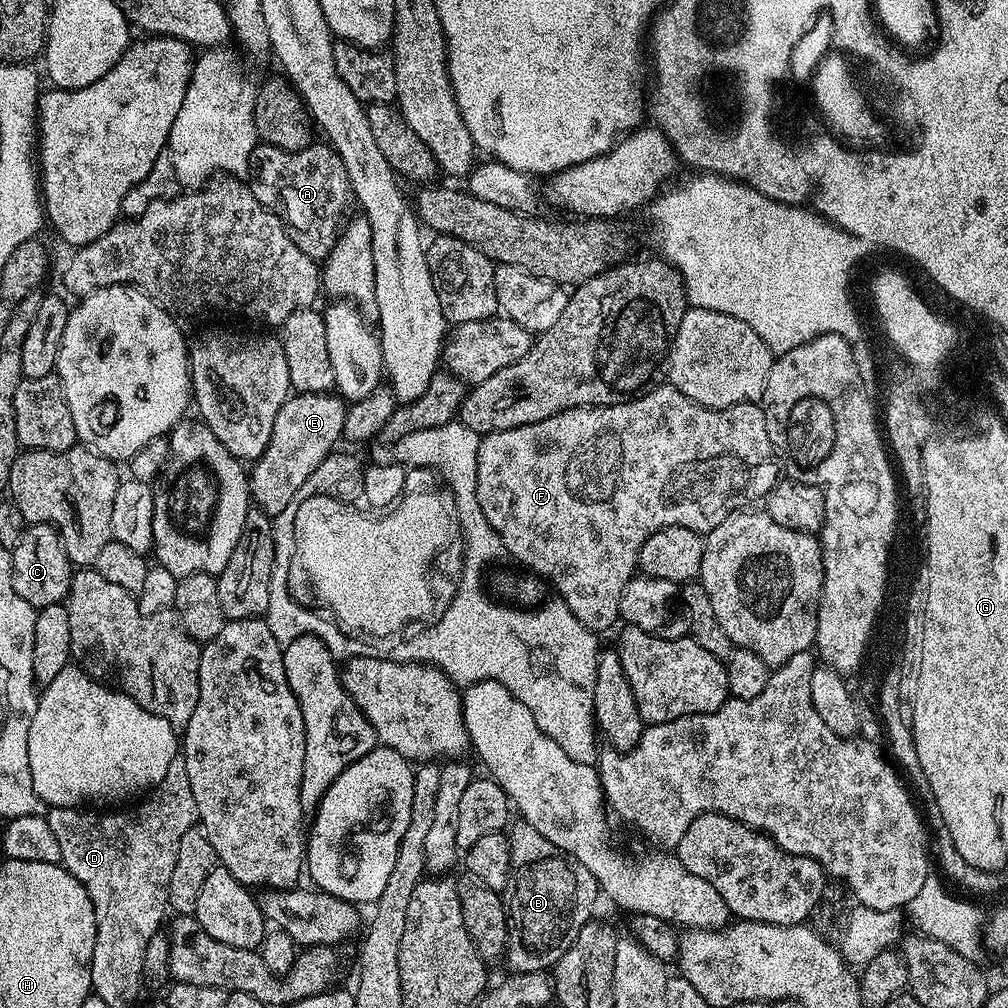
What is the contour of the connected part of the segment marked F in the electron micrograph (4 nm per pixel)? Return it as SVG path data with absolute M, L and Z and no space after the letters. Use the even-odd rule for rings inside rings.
M661 386L652 392L631 400L625 404L605 404L603 406L585 406L583 408L567 408L564 412L554 414L542 422L534 422L526 426L518 426L514 430L489 432L481 435L477 456L478 470L478 506L482 506L482 514L486 514L486 522L494 526L505 553L517 560L529 573L543 578L549 585L557 588L559 599L592 632L603 634L607 628L615 629L620 620L620 599L622 590L626 590L626 582L637 575L640 562L640 547L650 534L663 528L677 524L701 534L714 530L716 524L722 522L730 514L753 507L755 500L763 501L771 488L776 485L782 468L778 463L778 453L772 445L770 434L766 434L766 418L760 404L739 404L729 408L703 408L686 394L671 386Z

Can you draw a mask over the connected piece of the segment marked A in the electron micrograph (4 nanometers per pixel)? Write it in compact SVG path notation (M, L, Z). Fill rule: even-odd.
M260 142L252 151L248 176L254 198L284 221L294 246L312 260L327 260L352 196L346 166L342 166L340 155L324 142L313 142L297 152Z

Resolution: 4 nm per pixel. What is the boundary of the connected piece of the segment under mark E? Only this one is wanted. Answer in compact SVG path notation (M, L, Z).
M302 392L289 395L288 401L274 418L274 430L266 450L250 468L250 496L255 507L275 518L290 506L294 493L306 483L306 478L318 470L327 456L341 443L347 407L339 395L332 392Z

